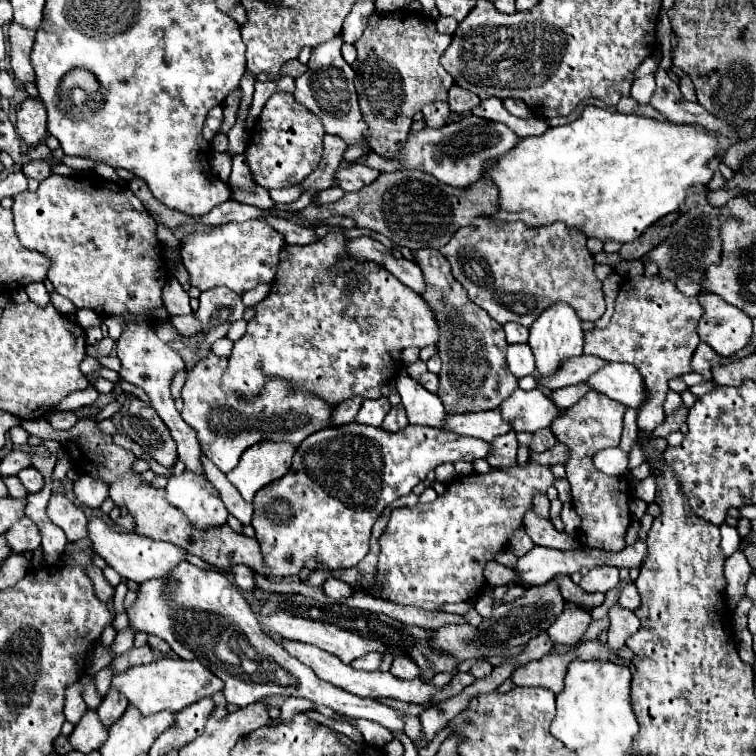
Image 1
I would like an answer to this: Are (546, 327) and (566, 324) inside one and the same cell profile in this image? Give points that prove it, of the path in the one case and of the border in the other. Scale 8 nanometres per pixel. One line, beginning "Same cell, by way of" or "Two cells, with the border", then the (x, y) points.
Same cell, by way of (548, 315), (566, 322)

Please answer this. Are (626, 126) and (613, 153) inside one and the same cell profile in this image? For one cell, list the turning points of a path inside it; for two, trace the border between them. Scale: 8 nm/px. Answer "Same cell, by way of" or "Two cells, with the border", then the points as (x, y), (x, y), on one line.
Same cell, by way of (626, 140)

